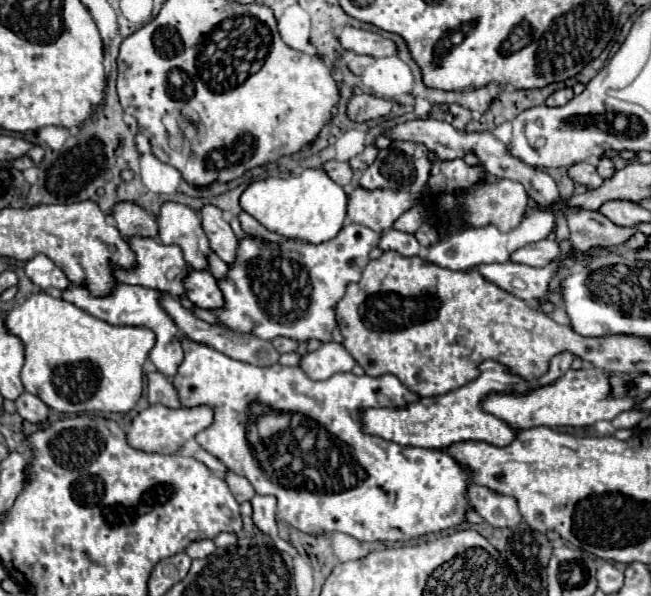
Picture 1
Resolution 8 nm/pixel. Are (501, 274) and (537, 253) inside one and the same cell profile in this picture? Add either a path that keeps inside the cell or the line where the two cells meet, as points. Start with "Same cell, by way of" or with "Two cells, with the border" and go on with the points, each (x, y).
Two cells, with the border (511, 260), (515, 263), (522, 263), (523, 265), (530, 265), (531, 267), (536, 268), (546, 267), (547, 265), (552, 264), (552, 262), (561, 260)

